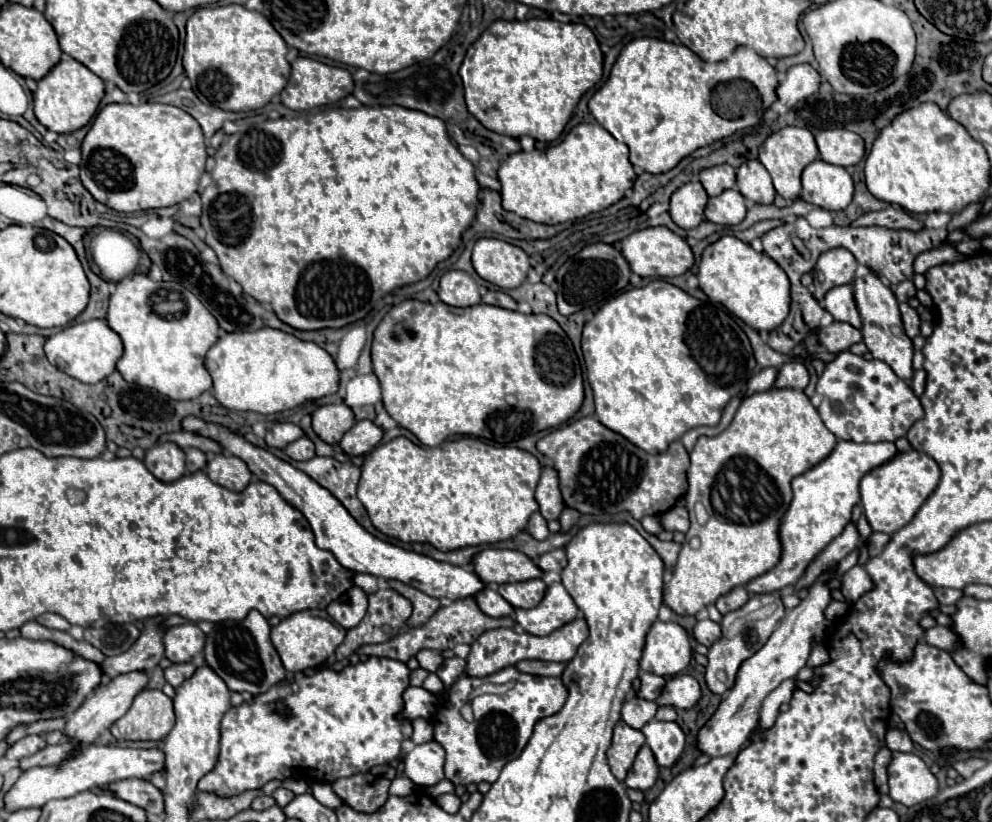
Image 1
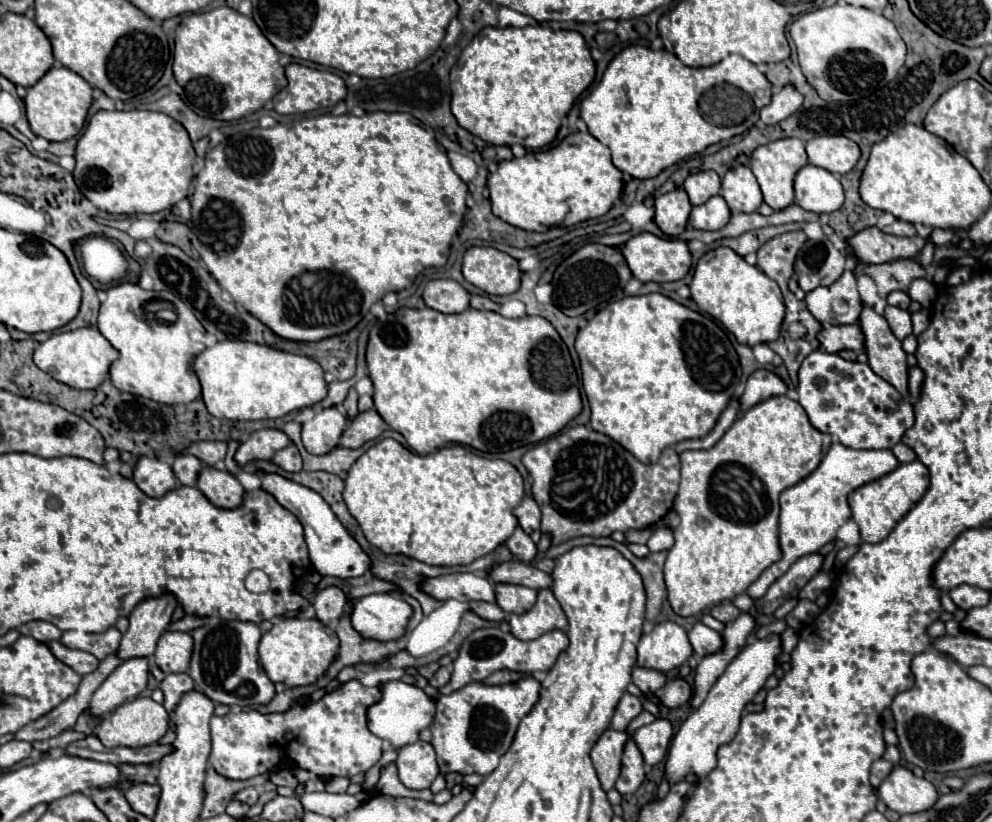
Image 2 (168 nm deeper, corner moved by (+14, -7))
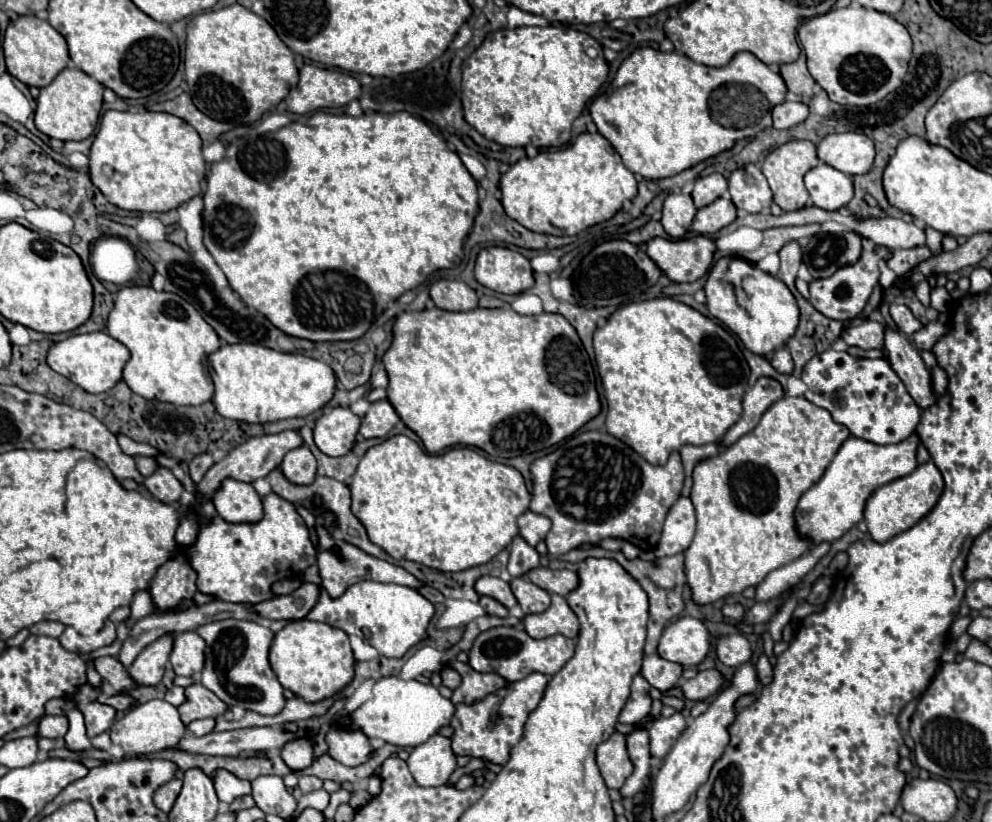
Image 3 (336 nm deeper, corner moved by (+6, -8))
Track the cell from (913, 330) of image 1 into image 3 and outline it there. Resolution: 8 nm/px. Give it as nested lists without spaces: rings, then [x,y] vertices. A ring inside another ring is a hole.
[[[893,303],[893,305],[889,307],[889,313],[891,313],[893,321],[897,323],[899,331],[903,331],[907,337],[911,337],[915,331],[919,331],[919,329],[923,327],[923,325],[913,317],[913,313],[911,313],[911,309],[909,309],[907,305],[897,305],[897,303]]]

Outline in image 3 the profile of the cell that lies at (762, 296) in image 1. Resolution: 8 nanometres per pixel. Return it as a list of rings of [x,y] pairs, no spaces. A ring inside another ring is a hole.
[[[725,257],[713,265],[705,283],[705,295],[709,313],[739,335],[743,345],[755,355],[765,357],[785,345],[799,325],[797,301],[787,285],[739,257]]]

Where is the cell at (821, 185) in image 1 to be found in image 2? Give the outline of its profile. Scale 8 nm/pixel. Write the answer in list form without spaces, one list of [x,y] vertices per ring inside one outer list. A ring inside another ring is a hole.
[[[805,164],[795,176],[795,202],[815,214],[831,214],[841,208],[845,196],[841,182],[827,170]]]

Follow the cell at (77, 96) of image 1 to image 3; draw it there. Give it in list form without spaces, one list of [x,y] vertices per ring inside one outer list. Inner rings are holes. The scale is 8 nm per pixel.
[[[63,69],[53,83],[41,89],[37,97],[37,111],[35,111],[35,125],[41,133],[51,139],[61,141],[81,141],[93,135],[103,105],[103,85],[83,73],[81,69]]]

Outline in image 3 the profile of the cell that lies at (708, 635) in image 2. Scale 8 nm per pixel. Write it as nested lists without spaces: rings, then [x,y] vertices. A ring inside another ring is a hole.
[[[739,633],[719,639],[719,643],[717,643],[717,659],[723,665],[729,665],[729,667],[739,667],[739,665],[747,663],[751,659],[749,641]]]

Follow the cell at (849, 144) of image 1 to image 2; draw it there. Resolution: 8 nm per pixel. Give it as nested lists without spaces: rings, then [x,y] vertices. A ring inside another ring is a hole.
[[[817,136],[817,138],[813,138],[813,140],[809,140],[805,144],[805,150],[807,150],[809,162],[813,166],[825,168],[831,174],[847,174],[855,166],[855,162],[859,160],[859,156],[861,156],[859,146],[853,140],[845,138],[845,136]]]

